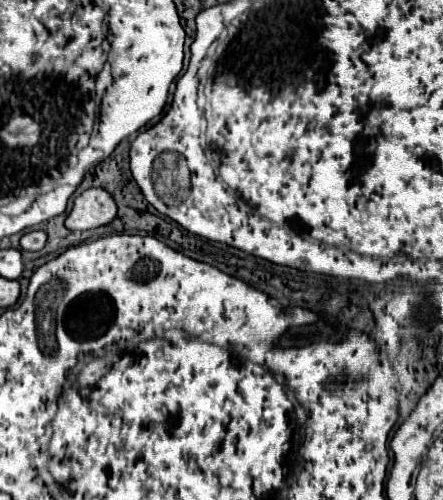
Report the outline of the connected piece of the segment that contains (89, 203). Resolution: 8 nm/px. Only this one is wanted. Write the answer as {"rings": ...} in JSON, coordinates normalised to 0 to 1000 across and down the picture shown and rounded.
{"rings":[[[201,376],[169,396],[147,452],[165,464],[242,452],[264,436],[264,408],[237,376]]]}

